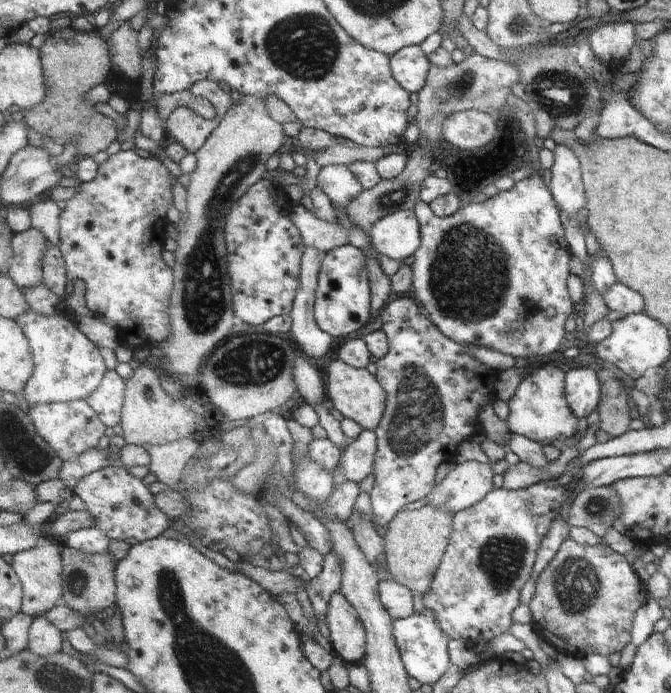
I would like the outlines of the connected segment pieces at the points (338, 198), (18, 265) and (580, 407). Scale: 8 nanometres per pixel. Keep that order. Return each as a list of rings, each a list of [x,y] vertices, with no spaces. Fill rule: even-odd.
[[[345,165],[321,167],[316,181],[316,186],[321,188],[333,202],[336,212],[347,214],[351,200],[359,198],[359,194],[365,191],[365,188],[356,180],[353,172]]]
[[[31,226],[14,234],[11,240],[13,258],[7,262],[8,274],[21,291],[44,284],[42,262],[47,244],[49,238],[39,228]]]
[[[577,368],[570,370],[565,378],[565,398],[577,418],[586,420],[598,411],[602,396],[602,385],[595,370]]]

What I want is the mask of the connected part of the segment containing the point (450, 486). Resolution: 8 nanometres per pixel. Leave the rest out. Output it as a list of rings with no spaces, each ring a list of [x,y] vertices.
[[[470,461],[458,464],[437,484],[428,496],[427,505],[439,510],[449,510],[455,515],[479,504],[493,490],[491,464]]]

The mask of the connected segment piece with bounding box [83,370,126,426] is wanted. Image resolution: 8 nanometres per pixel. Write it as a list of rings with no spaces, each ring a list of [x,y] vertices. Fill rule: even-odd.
[[[109,370],[101,386],[91,396],[83,399],[106,426],[114,426],[121,422],[125,404],[125,382],[116,371]]]

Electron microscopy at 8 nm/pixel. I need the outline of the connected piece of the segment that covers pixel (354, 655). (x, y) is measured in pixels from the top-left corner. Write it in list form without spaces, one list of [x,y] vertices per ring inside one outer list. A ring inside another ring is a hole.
[[[333,594],[331,602],[329,604],[329,612],[327,612],[327,622],[330,635],[330,644],[332,650],[337,652],[339,659],[343,662],[349,662],[350,664],[360,664],[364,660],[366,645],[367,645],[367,634],[365,634],[365,626],[361,622],[357,610],[349,603],[349,600],[343,596],[343,594]]]

